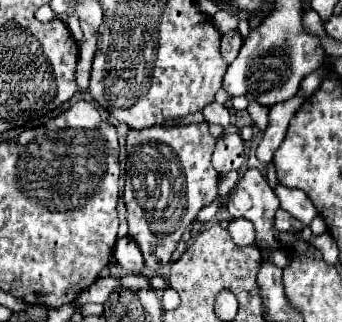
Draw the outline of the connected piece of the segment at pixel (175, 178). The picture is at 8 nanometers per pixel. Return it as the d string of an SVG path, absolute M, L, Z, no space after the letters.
M207 122L129 130L123 198L129 236L139 244L149 272L159 272L171 262L171 254L197 212L217 198L219 174L211 166L213 150L215 138L209 134Z

